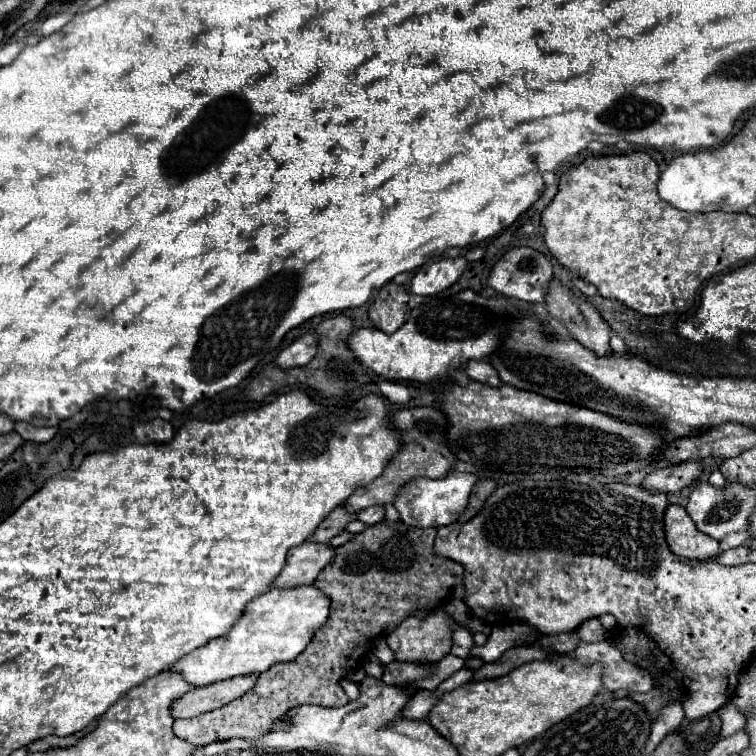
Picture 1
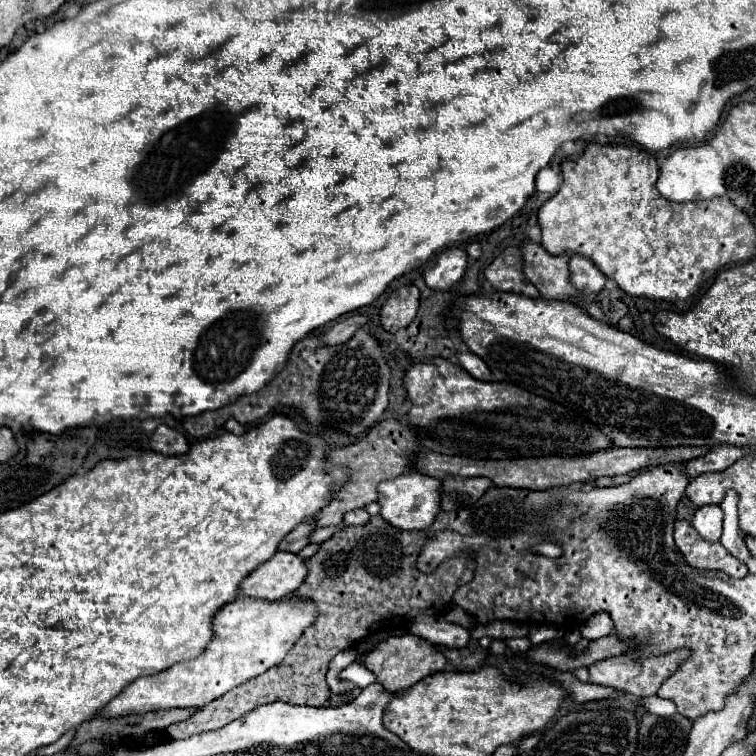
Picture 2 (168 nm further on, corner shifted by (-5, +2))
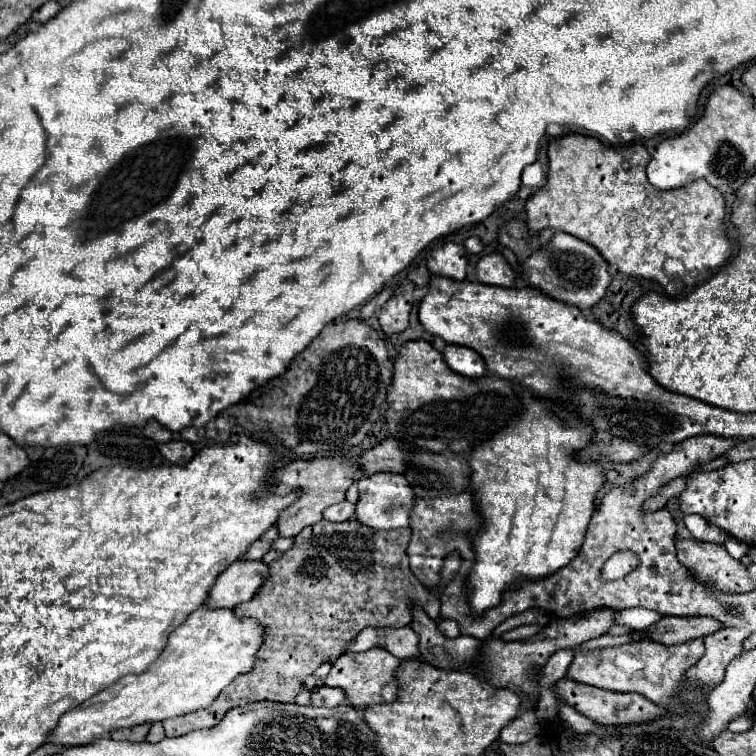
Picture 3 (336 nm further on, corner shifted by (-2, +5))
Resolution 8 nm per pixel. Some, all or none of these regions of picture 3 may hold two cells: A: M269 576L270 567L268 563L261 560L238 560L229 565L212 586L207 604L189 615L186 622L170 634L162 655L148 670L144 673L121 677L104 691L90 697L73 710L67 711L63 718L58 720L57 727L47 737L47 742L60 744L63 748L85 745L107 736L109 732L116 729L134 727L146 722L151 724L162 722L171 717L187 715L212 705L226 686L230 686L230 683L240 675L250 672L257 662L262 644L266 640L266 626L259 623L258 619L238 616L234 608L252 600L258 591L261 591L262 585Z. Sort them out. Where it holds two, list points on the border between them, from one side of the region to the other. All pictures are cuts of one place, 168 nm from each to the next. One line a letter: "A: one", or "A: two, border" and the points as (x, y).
A: two, border (206, 605), (220, 607), (233, 608)

